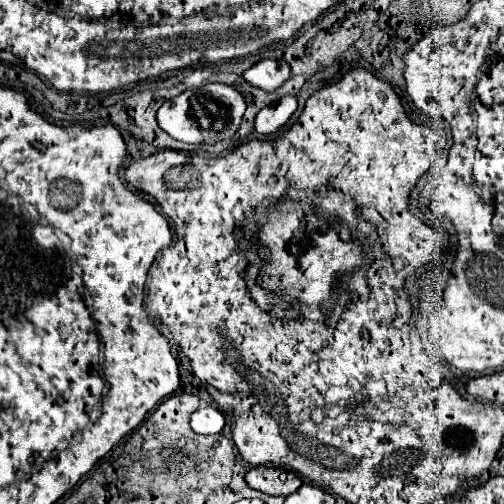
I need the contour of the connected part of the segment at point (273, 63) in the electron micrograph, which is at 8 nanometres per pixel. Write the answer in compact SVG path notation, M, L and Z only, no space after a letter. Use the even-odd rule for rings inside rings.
M264 58L244 72L244 80L262 90L276 90L290 78L290 66L284 60Z

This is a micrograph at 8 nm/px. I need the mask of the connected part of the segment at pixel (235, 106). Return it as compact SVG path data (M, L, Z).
M206 82L198 88L184 90L172 100L166 100L158 110L158 124L172 138L186 144L214 144L220 140L230 140L238 130L246 110L244 98L236 88L218 82Z

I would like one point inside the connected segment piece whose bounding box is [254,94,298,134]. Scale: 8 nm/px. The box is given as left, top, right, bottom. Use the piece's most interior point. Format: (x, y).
(272, 118)

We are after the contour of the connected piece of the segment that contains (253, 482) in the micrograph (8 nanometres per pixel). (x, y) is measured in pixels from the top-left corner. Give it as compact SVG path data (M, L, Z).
M258 466L258 468L252 468L246 472L246 482L250 488L272 494L272 496L288 496L302 486L302 480L294 472L288 472L286 482L280 480L280 472L282 472L282 468Z

